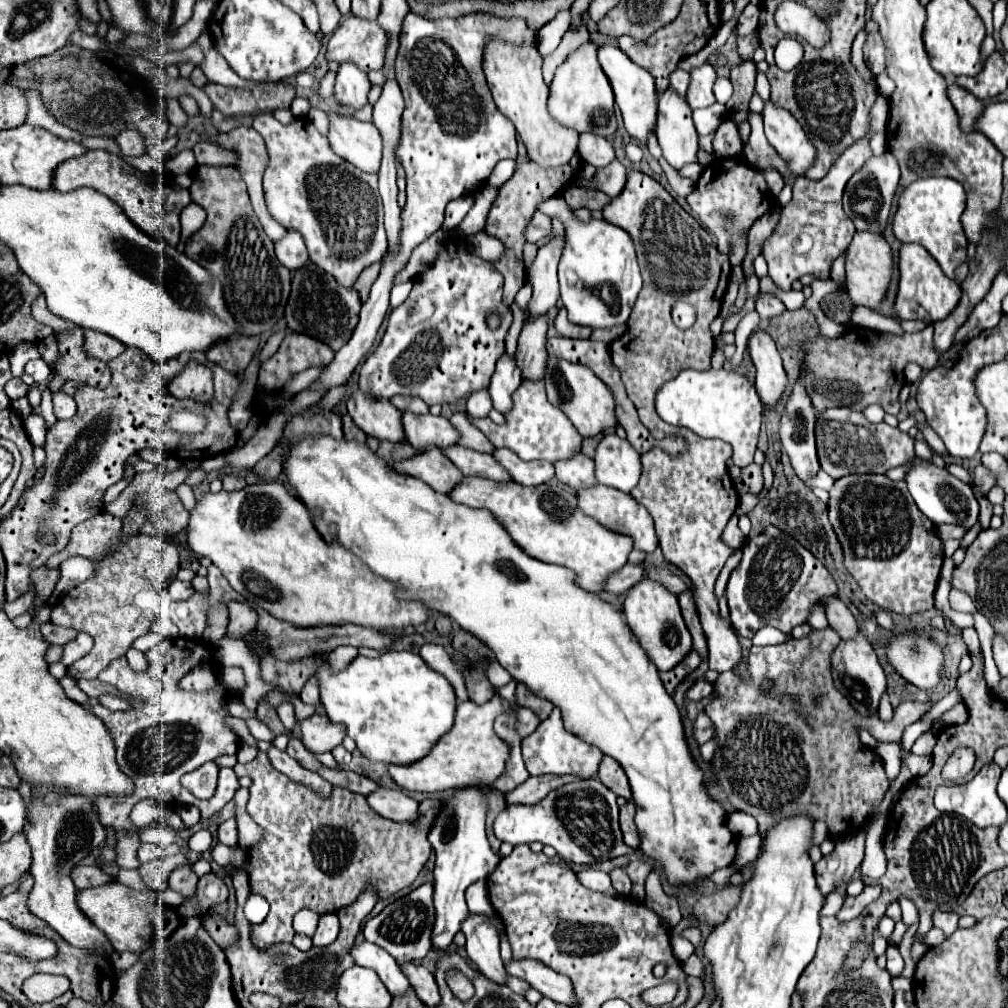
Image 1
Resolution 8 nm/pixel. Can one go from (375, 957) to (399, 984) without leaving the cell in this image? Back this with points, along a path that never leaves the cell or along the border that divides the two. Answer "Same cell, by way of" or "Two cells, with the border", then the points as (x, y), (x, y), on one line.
Same cell, by way of (391, 966)

